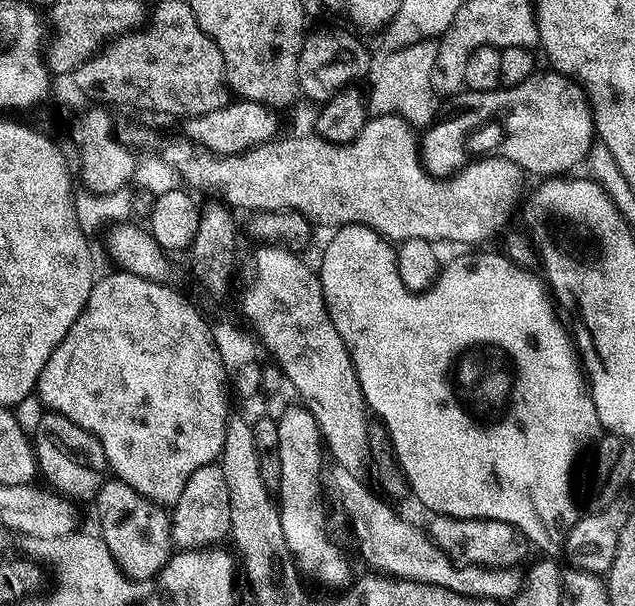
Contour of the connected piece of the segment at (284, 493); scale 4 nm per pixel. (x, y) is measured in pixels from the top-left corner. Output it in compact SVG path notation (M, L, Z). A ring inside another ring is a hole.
M287 407L281 417L277 418L278 422L278 444L276 446L276 454L278 453L278 493L276 489L276 501L278 506L278 511L280 513L280 523L284 527L284 539L288 539L288 547L294 552L294 561L298 564L299 570L307 578L310 577L314 581L319 581L322 585L327 585L330 589L342 589L346 584L350 581L350 565L346 562L346 557L341 553L340 550L337 549L336 546L330 542L330 537L326 534L326 505L322 502L322 481L321 477L324 477L324 469L322 473L322 457L324 458L324 442L322 440L322 432L320 431L320 427L316 423L316 419L310 414L309 411L305 409L305 407L297 407L298 409L294 409L295 407Z

